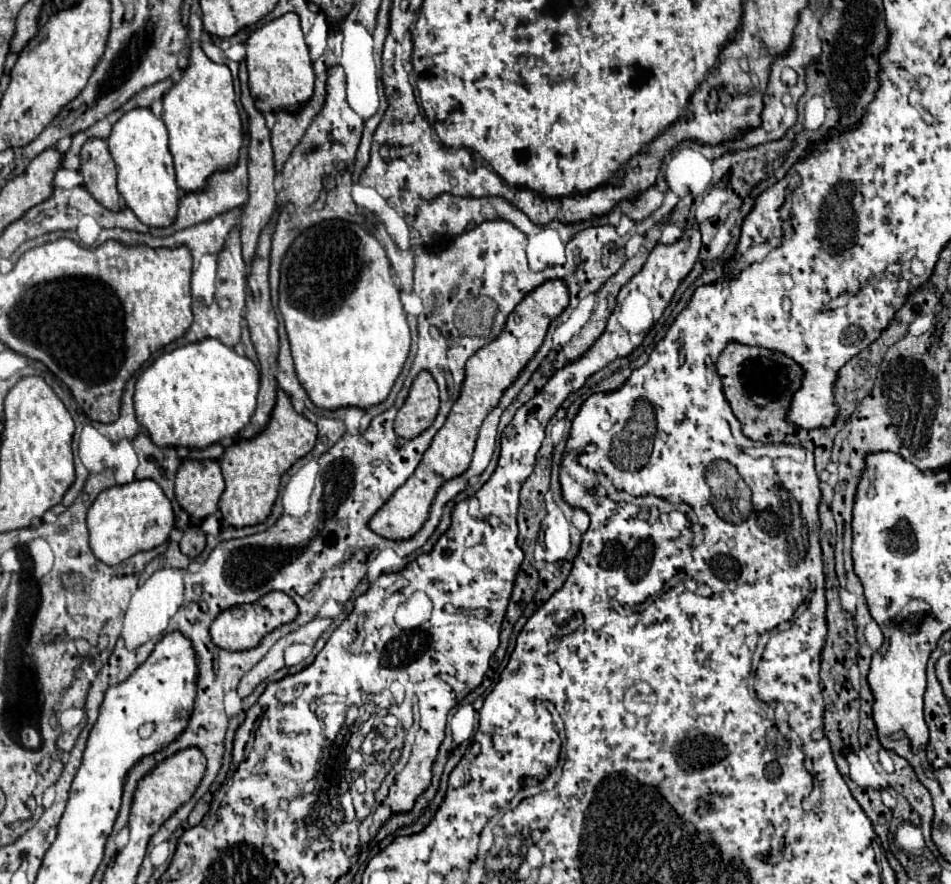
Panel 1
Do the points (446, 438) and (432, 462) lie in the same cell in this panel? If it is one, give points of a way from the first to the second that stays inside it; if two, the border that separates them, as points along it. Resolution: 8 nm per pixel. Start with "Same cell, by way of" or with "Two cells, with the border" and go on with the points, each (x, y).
Same cell, by way of (441, 449)

